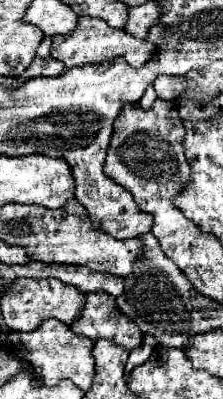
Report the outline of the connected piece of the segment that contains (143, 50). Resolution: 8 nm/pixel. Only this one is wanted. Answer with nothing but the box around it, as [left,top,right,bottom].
[51,18,157,68]

